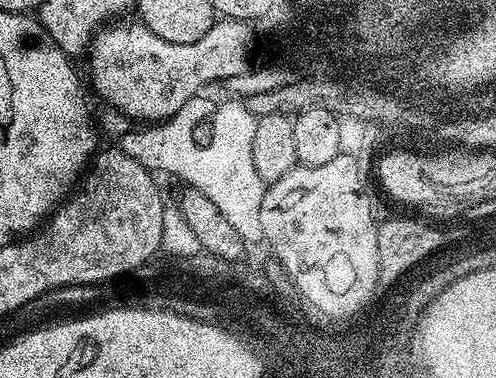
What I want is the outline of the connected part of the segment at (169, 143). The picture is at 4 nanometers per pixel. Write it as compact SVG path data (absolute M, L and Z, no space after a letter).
M224 100L220 107L210 115L212 139L210 144L199 146L190 141L187 129L176 130L177 119L168 118L159 124L148 124L144 130L128 128L119 135L118 148L126 152L138 164L160 174L173 174L181 178L181 183L198 188L222 211L222 216L230 220L234 232L245 244L264 242L262 232L262 200L266 183L254 168L254 128L257 117L240 100Z

